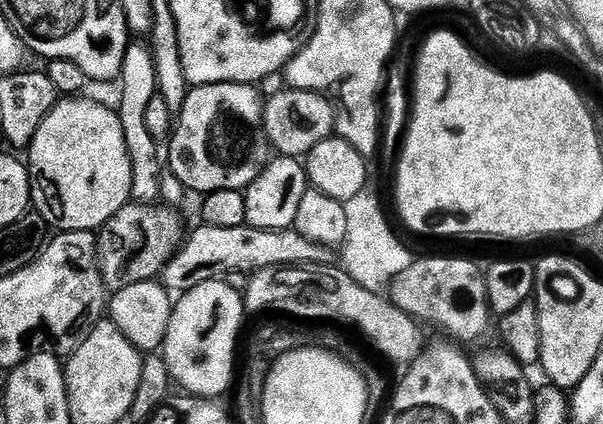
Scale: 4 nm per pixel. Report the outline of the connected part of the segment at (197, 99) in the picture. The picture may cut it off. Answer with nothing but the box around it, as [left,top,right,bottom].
[172,85,256,195]

